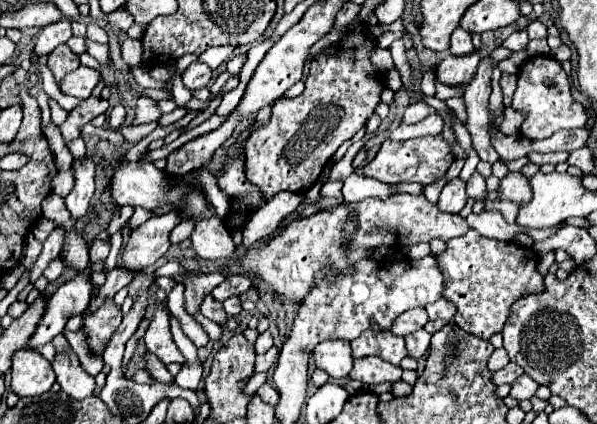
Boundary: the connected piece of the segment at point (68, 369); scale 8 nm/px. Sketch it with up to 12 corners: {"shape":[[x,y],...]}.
{"shape":[[74,349],[58,351],[52,369],[64,393],[76,399],[94,393]]}

